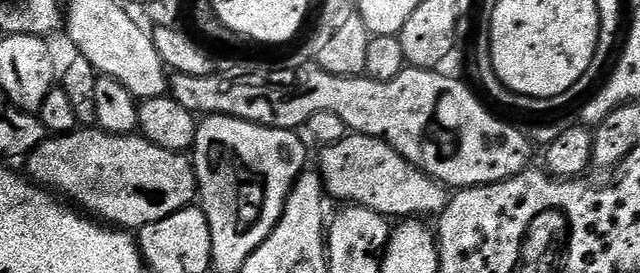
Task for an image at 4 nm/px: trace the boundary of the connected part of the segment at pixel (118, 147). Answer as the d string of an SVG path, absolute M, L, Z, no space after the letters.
M82 126L43 140L39 148L25 157L24 164L25 175L33 183L61 194L83 213L119 230L137 230L145 224L160 222L160 218L168 218L168 214L176 214L176 210L191 207L198 196L198 175L194 172L191 157L164 150L164 146L156 146L141 134L114 136L97 126Z

